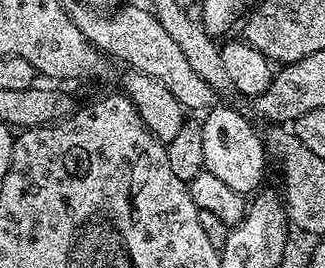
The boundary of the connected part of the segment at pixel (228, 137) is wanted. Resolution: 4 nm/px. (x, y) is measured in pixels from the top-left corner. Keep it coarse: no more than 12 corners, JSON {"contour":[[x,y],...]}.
{"contour":[[233,107],[200,120],[205,170],[249,197],[266,140]]}

